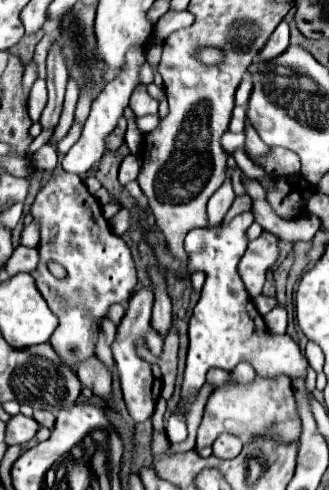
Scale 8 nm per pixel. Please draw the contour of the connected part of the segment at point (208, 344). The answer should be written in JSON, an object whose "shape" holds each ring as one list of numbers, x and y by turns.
{"shape":[[252,212,238,214,228,226,216,226,216,228,196,228,196,244,188,244,188,264,176,262,168,250,166,242,160,234,148,234,146,240,154,248,154,254,160,258,164,266,168,266,178,278,182,278,186,272,204,270,206,272,206,284,202,288,202,296,198,304,192,310,190,318,190,348,186,358,186,372,184,372,184,384,182,384,182,400,174,412,174,416,166,424,166,436,172,444,184,442,186,422,182,418,182,406,184,400,192,400,196,392,206,382,206,372,210,368,222,368,222,370,234,370,234,366,242,360,248,360,254,370,260,376,278,376,286,374,290,378,304,378,306,376,306,358,302,356,298,344,288,336,276,336,268,332,262,316,254,308,254,302,250,294,246,292,240,274,238,274,238,262,246,252,246,228,254,222]]}

